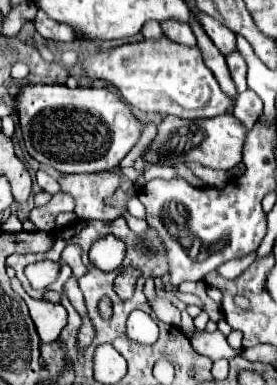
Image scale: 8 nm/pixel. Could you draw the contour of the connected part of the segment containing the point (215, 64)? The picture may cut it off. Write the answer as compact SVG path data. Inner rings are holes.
M190 20L188 24L192 26L192 30L194 30L196 38L198 38L198 46L200 46L202 54L204 54L204 62L212 70L212 74L216 76L222 92L226 96L230 96L230 98L236 98L238 92L236 92L236 84L234 84L232 76L230 76L226 56L212 44L212 40L208 40L208 36L204 36L204 32L200 32L200 24L196 24L196 20Z

